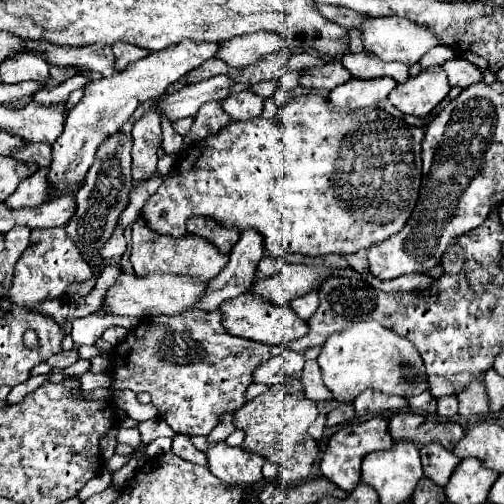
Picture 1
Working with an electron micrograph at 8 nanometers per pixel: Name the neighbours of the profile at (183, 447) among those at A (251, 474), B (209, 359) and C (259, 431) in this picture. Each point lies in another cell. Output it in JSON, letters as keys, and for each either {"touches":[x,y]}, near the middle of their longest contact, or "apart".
{"A":{"touches":[199,449]},"B":{"touches":[185,432]},"C":"apart"}

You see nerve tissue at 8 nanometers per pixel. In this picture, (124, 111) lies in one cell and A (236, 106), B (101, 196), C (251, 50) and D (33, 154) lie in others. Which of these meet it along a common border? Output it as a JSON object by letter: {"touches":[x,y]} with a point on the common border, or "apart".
{"A":"apart","B":{"touches":[95,155]},"C":{"touches":[218,49]},"D":{"touches":[51,155]}}

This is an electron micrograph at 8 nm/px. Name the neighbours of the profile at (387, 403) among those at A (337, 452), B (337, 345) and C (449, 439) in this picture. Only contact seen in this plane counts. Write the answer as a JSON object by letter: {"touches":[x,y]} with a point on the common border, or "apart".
{"A":{"touches":[370,415]},"B":{"touches":[380,392]},"C":{"touches":[399,410]}}

